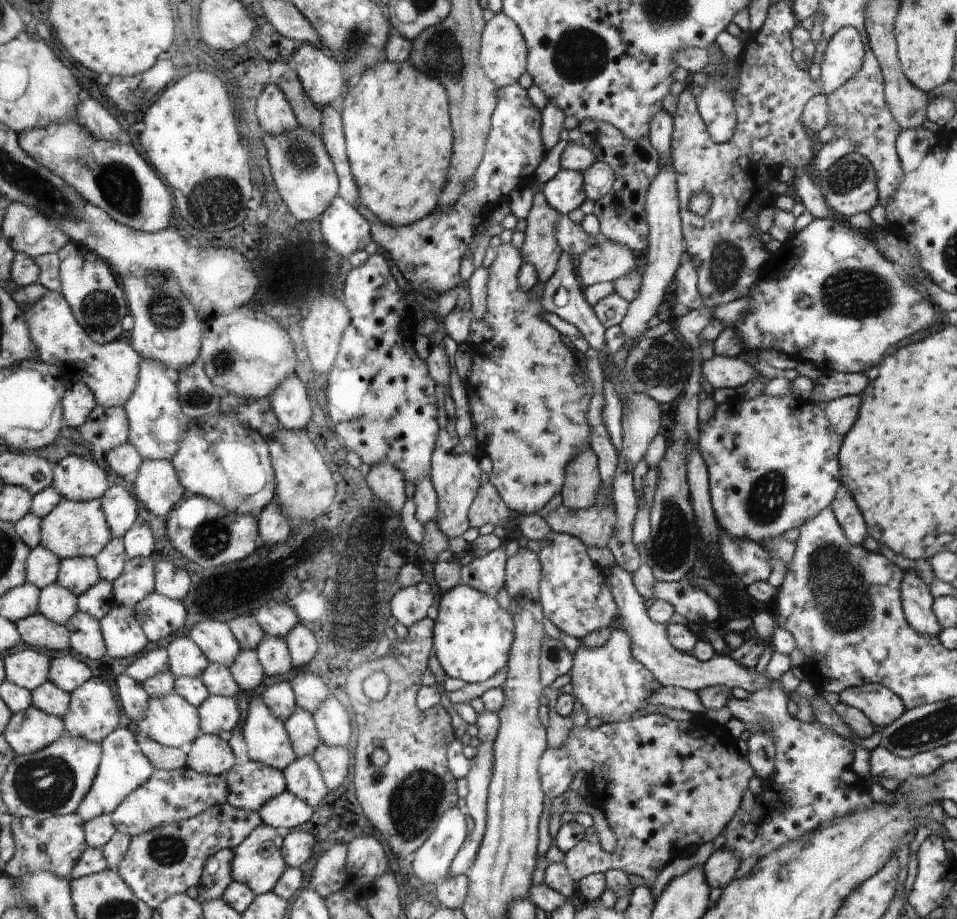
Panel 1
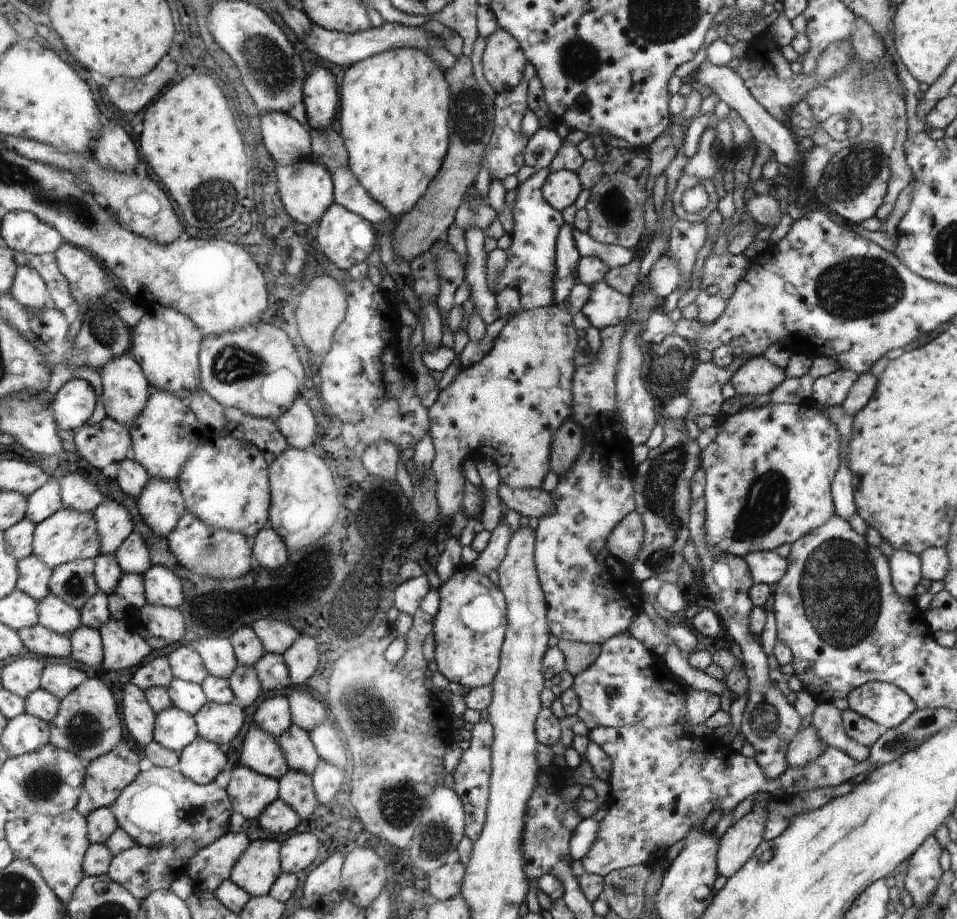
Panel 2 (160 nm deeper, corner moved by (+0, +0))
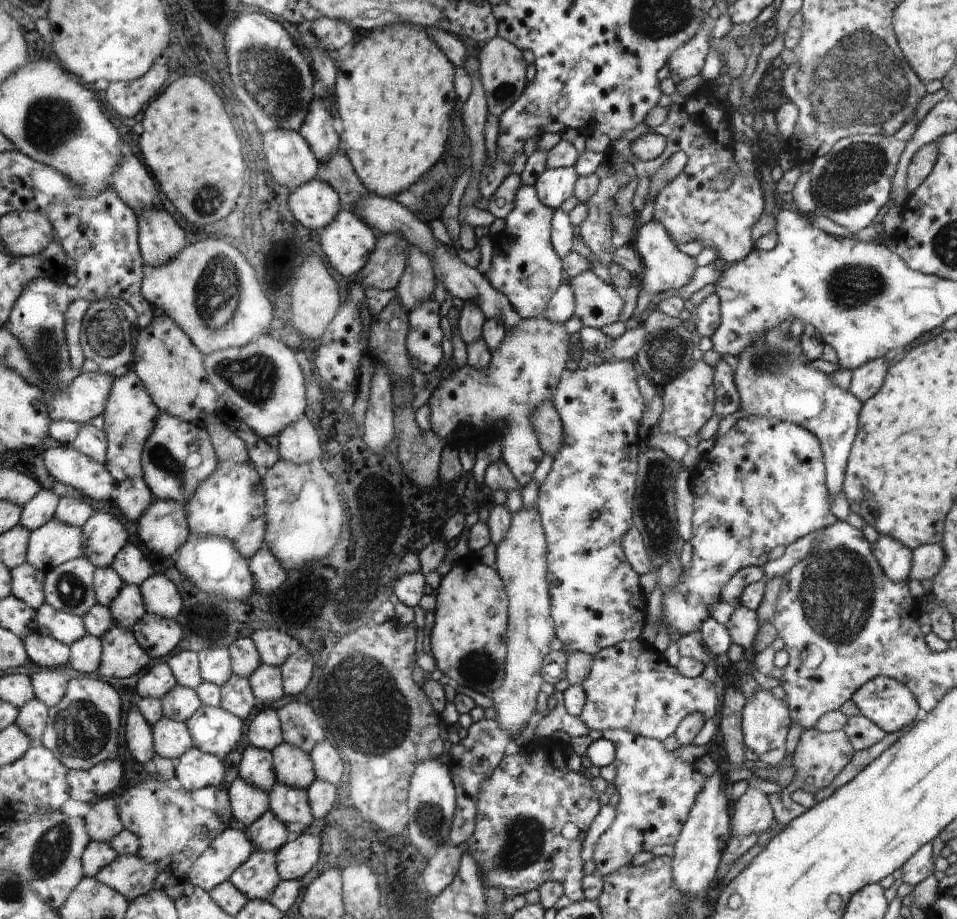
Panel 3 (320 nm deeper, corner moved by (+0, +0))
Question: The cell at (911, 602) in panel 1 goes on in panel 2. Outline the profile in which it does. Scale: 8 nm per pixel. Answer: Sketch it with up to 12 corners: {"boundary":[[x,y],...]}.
{"boundary":[[898,549],[888,557],[895,592],[915,601],[920,556]]}

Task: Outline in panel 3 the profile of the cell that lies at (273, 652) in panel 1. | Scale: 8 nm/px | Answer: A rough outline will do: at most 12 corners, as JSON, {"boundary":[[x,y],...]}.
{"boundary":[[260,663],[248,680],[256,706],[285,695],[278,667]]}

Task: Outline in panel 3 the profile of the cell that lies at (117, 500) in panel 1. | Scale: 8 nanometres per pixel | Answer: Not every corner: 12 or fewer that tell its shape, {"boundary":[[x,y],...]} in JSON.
{"boundary":[[102,510],[82,527],[86,558],[110,567],[128,540]]}

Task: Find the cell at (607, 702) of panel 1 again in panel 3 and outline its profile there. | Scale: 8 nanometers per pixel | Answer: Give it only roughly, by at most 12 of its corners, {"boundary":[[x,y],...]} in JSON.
{"boundary":[[642,637],[594,655],[589,731],[663,741],[707,721],[721,689]]}

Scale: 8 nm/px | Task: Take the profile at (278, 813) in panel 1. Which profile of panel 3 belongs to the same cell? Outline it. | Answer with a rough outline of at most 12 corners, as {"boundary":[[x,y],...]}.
{"boundary":[[271,810],[247,827],[256,851],[278,852],[291,839]]}

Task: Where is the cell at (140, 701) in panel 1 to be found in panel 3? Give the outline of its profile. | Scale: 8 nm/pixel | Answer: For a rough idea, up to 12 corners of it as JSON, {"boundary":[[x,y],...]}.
{"boundary":[[133,704],[126,718],[128,750],[141,765],[154,758],[151,726]]}

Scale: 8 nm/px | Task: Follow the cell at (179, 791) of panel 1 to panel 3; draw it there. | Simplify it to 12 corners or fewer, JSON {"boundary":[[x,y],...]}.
{"boundary":[[147,780],[117,799],[154,891],[184,895],[227,815]]}

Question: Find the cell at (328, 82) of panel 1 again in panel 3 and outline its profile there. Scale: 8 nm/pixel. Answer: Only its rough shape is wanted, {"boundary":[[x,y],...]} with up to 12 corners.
{"boundary":[[311,100],[298,130],[320,161],[338,152],[332,116]]}

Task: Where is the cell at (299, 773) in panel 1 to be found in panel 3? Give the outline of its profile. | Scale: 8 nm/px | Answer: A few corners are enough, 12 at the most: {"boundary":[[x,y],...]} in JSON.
{"boundary":[[277,782],[270,810],[291,838],[315,819],[306,790]]}

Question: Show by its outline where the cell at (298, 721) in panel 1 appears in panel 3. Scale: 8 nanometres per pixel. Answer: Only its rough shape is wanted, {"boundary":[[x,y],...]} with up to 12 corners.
{"boundary":[[284,742],[272,754],[278,782],[304,790],[310,754]]}

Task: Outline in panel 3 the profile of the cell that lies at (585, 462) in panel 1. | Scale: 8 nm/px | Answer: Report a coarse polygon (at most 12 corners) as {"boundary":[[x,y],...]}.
{"boundary":[[553,402],[540,403],[531,420],[544,454],[554,458],[563,424]]}

